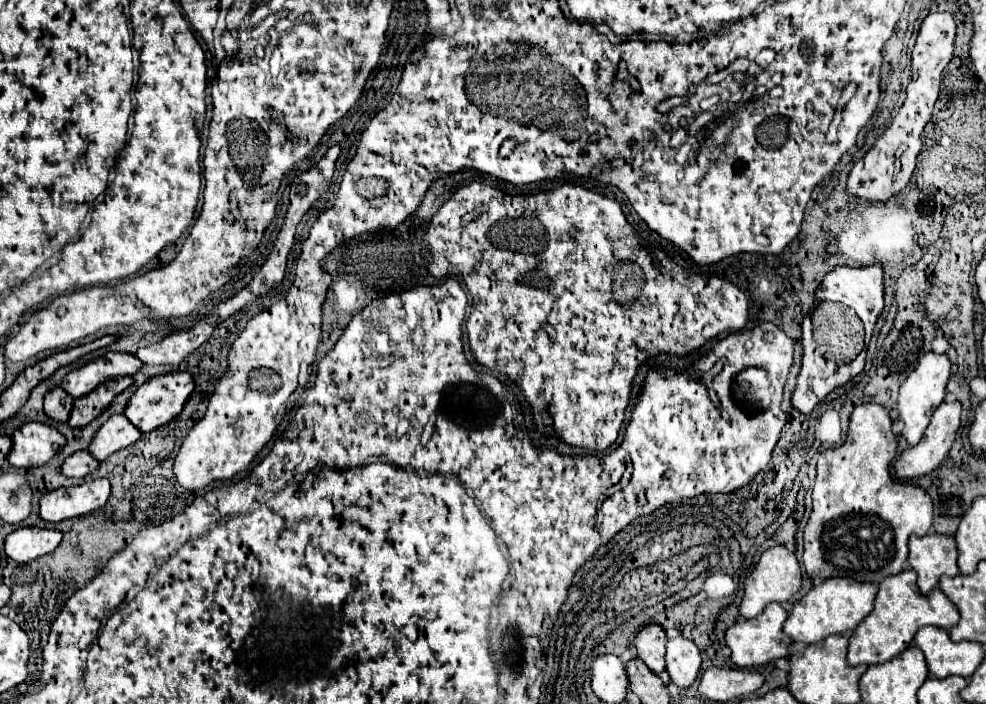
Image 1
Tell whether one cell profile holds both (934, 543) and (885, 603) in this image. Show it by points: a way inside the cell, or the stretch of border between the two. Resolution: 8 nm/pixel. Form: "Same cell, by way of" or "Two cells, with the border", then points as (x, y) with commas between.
Two cells, with the border (908, 567), (911, 567), (917, 573), (917, 584), (923, 594), (928, 594), (938, 587)

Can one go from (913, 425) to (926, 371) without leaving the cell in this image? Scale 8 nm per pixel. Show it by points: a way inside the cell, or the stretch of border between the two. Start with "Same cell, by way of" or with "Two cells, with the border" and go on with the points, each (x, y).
Same cell, by way of (919, 398)

